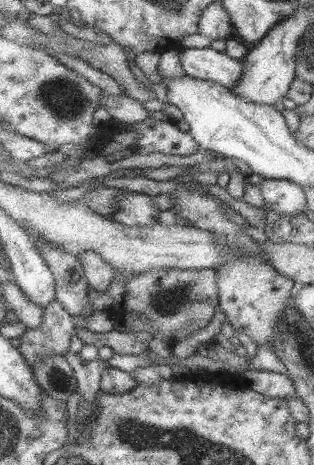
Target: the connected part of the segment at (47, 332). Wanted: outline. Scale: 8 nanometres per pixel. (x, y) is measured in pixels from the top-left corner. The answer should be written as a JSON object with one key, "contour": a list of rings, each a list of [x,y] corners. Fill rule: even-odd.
{"contour":[[[52,299],[42,312],[42,322],[38,328],[27,328],[19,336],[19,352],[25,362],[32,366],[40,356],[61,356],[69,351],[70,336],[75,325],[72,317],[58,301]]]}

